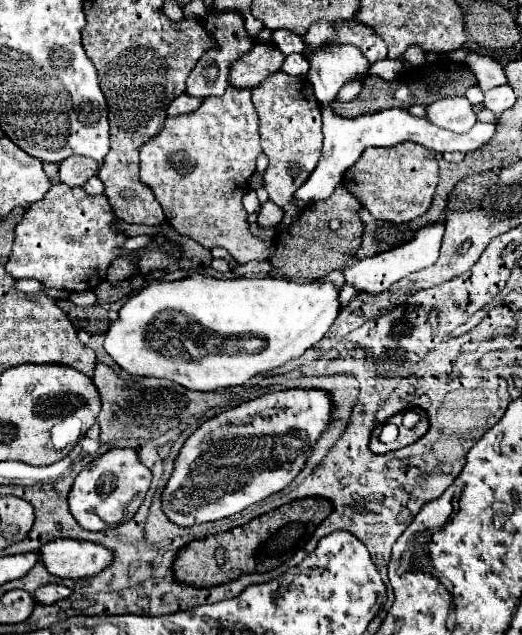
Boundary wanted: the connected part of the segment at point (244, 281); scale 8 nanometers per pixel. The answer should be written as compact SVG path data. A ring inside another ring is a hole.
M192 273L184 279L178 281L154 281L150 285L146 285L142 291L138 291L136 295L132 295L120 309L118 319L110 323L110 329L106 333L106 341L104 341L104 349L108 351L108 355L128 373L132 375L140 375L140 377L160 377L160 379L170 379L174 383L180 383L186 389L192 391L214 391L214 389L224 389L224 387L234 387L234 385L244 385L250 377L258 375L258 373L268 373L280 365L284 365L286 361L290 361L292 357L300 357L308 347L316 345L326 331L330 329L330 325L334 323L338 315L338 291L330 285L330 283L296 283L296 281L288 281L288 279L276 279L276 277L234 277L234 279L216 279L216 277L208 277L202 273ZM236 337L260 337L266 339L268 343L232 343Z

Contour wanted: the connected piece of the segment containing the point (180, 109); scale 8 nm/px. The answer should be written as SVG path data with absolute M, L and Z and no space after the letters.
M180 95L180 97L176 97L172 103L170 103L170 107L168 107L168 111L166 111L166 115L168 117L176 117L176 115L184 115L184 113L192 113L192 111L196 111L198 107L200 107L200 99L196 99L196 97L190 97L190 95Z

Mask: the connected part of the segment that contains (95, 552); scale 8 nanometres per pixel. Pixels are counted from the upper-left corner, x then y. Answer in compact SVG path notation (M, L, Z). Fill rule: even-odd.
M54 539L40 547L40 553L50 573L68 579L94 577L110 567L114 559L114 551L108 551L108 547L76 539Z

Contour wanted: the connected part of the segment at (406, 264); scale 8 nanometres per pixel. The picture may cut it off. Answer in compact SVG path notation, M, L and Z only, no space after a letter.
M434 223L428 227L422 227L412 241L394 247L390 251L384 251L382 255L374 255L368 259L360 259L356 261L352 267L344 269L344 277L346 283L352 285L358 293L366 293L366 295L380 295L384 291L388 291L396 281L408 277L410 273L416 273L424 267L430 267L436 259L438 259L438 249L442 243L442 233L444 233L444 223Z

